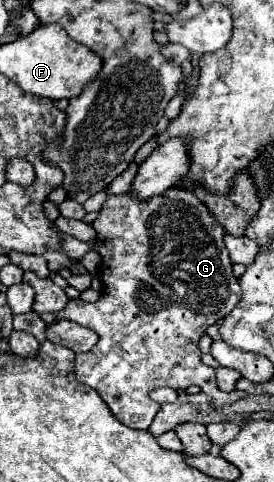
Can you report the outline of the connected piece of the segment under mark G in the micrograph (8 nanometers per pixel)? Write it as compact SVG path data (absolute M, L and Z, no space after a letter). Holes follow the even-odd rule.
M184 186L168 188L164 194L148 200L136 198L134 192L114 194L106 198L100 216L92 222L92 226L96 230L96 248L102 254L104 294L94 304L70 300L66 308L56 314L40 314L46 324L52 324L54 320L72 320L100 336L98 344L88 354L80 354L80 358L74 360L76 380L94 388L108 404L116 420L138 430L148 430L158 412L158 404L148 398L148 392L158 386L174 386L174 390L178 390L196 384L212 398L212 408L222 408L248 396L240 390L222 392L216 386L214 368L204 366L200 360L200 336L210 324L222 320L240 302L242 292L238 278L232 274L232 262L224 246L224 228L212 220L212 214L196 198L196 194ZM168 244L174 246L172 254L168 254Z

